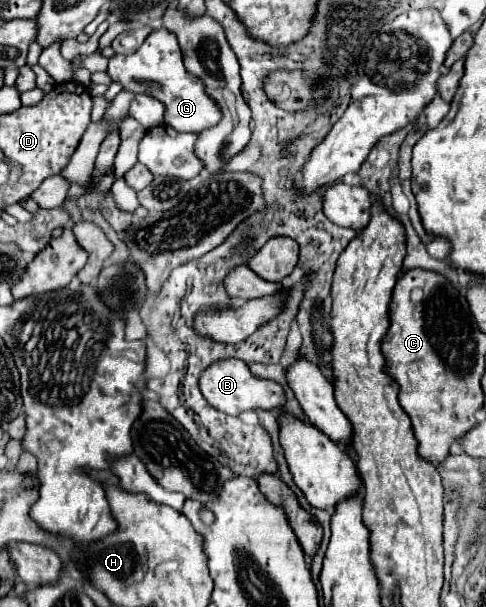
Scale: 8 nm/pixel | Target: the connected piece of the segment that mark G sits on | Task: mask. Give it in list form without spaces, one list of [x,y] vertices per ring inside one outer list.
[[[166,28],[154,30],[134,54],[116,54],[114,58],[110,58],[108,74],[114,82],[120,82],[124,90],[132,90],[136,94],[150,94],[158,98],[166,106],[164,122],[178,132],[202,132],[220,120],[220,108],[212,98],[204,94],[202,80],[186,72],[182,64],[178,38]]]

